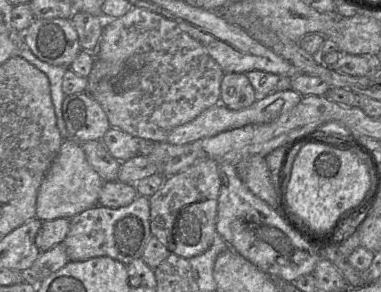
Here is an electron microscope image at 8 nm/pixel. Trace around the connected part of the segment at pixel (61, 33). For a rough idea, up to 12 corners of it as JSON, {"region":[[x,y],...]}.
{"region":[[34,19],[21,47],[69,68],[82,51],[70,19]]}

